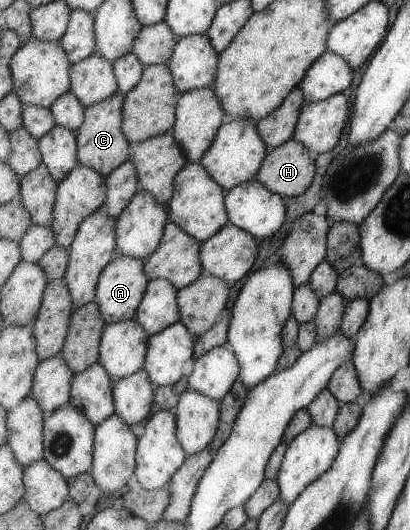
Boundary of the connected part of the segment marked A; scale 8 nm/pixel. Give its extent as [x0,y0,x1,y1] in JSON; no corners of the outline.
[97,255,150,324]

